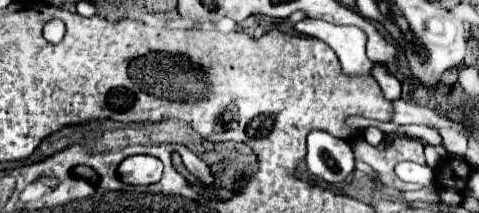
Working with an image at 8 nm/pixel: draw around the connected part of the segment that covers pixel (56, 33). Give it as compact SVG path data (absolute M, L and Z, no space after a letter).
M51 20L51 22L47 22L45 28L43 28L43 36L45 36L49 42L61 42L63 32L65 32L65 26L63 26L61 20Z

